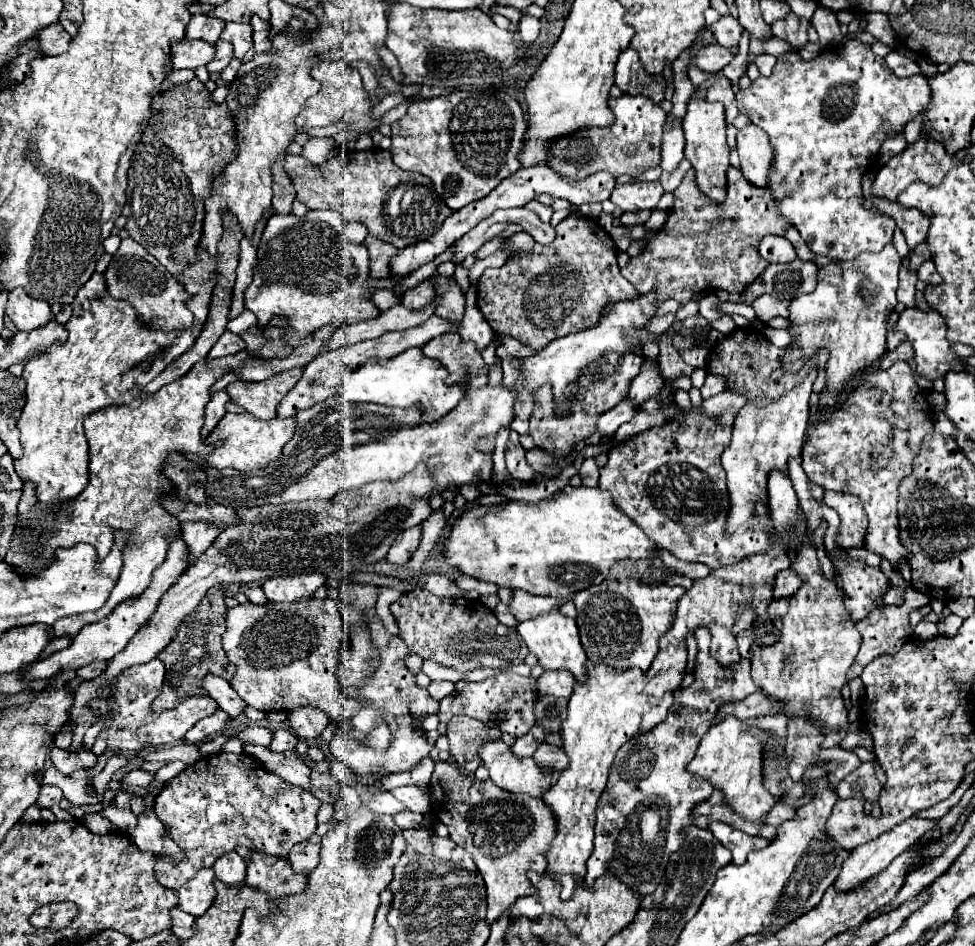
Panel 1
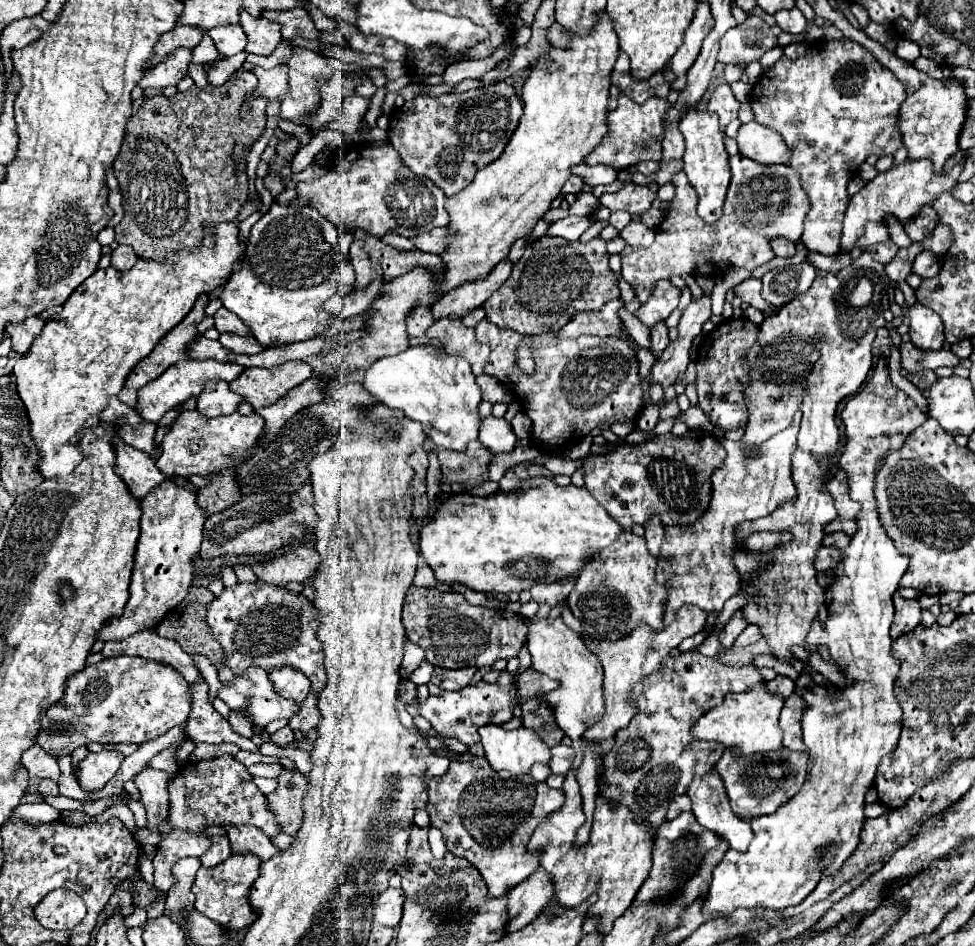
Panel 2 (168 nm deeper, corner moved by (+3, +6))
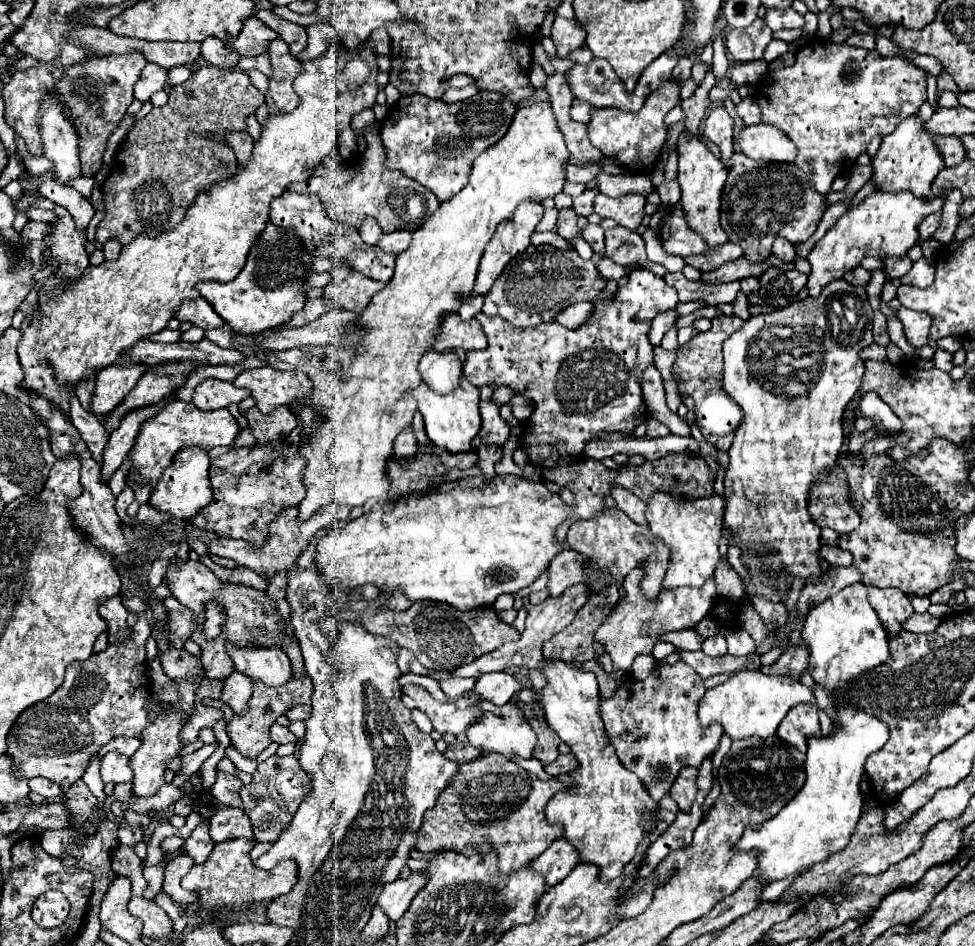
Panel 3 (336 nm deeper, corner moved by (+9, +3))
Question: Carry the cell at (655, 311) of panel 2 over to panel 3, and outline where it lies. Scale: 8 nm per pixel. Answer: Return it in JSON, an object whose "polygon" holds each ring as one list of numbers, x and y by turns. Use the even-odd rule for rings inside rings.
{"polygon":[[633,270,629,274,627,286,619,288,609,304,595,304,591,318,579,328,569,330,559,322,519,328,501,320,499,316,485,316,479,312,479,320,489,346,485,350,471,350,465,356,463,374,465,378,481,388,483,384,511,386,517,394,535,402,535,410,527,420,527,434,523,434,523,450,527,450,529,464,535,468,553,468,563,464,573,464,577,456,583,456,583,444,597,438,601,432,621,432,633,434,633,430,647,420,647,406,641,392,641,374,653,364,653,346,649,344,651,320,659,312,673,310,677,306,677,292,665,284,661,276,649,270]]}

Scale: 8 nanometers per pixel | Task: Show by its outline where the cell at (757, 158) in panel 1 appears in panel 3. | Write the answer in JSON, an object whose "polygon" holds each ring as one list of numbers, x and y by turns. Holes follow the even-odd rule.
{"polygon":[[771,124,745,126,737,138,741,152,753,160,773,160,773,162,793,162,797,156,795,144]]}

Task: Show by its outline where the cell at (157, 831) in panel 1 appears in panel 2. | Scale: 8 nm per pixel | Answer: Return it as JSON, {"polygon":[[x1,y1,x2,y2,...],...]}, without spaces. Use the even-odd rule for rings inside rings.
{"polygon":[[145,767,133,781,141,793,141,803,147,811,147,829,157,831,161,821,167,821,169,817,169,785,171,775,163,771,155,771,151,767]]}

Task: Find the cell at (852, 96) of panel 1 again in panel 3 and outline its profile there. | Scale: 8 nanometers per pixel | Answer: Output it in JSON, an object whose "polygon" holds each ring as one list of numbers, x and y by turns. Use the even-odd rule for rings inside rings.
{"polygon":[[809,42,809,44,801,46,795,54,795,64,793,66,769,72,763,78,761,86,757,88,757,102,759,102,761,114,763,114,761,120,765,124,773,124,773,126,781,128,795,142,795,146,799,150,799,154,795,158,795,164,811,178,811,186,821,194,831,192,831,184,833,184,835,176,839,176,845,168,855,164,857,156,867,150,867,144,871,142,873,136,885,136,885,134,893,132,893,128,897,128,897,124,901,124,901,120,905,120,905,116,913,116,925,100,927,100,927,74,925,74,925,70,915,66,911,60,907,60,903,56,881,56,877,50,865,50,865,48,857,48,857,46,849,46,849,44,831,44,831,42]]}

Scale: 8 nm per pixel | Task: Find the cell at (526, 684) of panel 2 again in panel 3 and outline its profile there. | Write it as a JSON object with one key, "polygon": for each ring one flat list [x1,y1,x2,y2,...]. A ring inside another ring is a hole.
{"polygon":[[493,672,479,676,473,690,465,696,477,696,479,700,489,700,495,706,503,706,521,690,521,684,515,676,507,672]]}

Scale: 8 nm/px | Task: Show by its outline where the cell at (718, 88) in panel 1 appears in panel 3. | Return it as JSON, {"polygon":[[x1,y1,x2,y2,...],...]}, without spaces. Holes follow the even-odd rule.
{"polygon":[[717,106,707,116,705,126,703,126,703,134,719,146,723,164,727,168,731,168,733,166,733,162,731,162,731,156,733,156,733,120,723,106]]}

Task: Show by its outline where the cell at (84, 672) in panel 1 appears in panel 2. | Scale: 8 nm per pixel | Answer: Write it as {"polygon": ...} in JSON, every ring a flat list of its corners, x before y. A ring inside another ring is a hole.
{"polygon":[[151,629,139,631,123,641,107,641,101,649,103,657,117,657,117,655,139,655,145,659,157,659,171,667,175,667,189,683,203,683,205,677,201,675,193,655,183,651,175,641,163,639]]}

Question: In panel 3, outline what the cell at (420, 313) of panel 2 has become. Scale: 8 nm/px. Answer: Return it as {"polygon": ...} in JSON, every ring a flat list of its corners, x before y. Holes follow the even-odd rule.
{"polygon":[[427,352,419,362,423,382,439,394,453,392,461,382,463,368,455,352]]}

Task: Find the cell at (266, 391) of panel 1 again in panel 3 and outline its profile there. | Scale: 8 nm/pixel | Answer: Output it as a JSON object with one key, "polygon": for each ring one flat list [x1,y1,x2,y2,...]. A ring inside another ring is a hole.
{"polygon":[[261,366,239,374,233,384,237,388,249,388,263,414,271,414,281,404,293,400,309,400,311,380,303,372,279,372,271,366]]}

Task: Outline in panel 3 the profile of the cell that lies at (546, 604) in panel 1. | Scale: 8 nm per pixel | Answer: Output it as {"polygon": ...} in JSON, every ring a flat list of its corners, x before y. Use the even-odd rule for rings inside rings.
{"polygon":[[565,548,561,554,557,554,549,562,549,592,551,596,559,596,565,592,565,588,571,588,573,584,581,582,585,578,585,560,587,556,581,556,579,552,573,552,571,548]]}

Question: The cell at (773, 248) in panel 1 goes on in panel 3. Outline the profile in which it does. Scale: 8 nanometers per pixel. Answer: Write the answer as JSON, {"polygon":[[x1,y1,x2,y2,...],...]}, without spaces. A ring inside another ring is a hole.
{"polygon":[[777,238,773,242,773,254,779,256,783,262,793,262,793,258,795,258,795,246,789,240,785,240,785,238]]}

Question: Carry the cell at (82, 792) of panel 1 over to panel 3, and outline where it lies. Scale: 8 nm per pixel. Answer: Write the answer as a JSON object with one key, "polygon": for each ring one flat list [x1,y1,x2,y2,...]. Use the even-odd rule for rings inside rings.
{"polygon":[[109,752,101,758,101,778,103,782,129,782,133,780,133,772,129,768,129,756,121,752]]}

